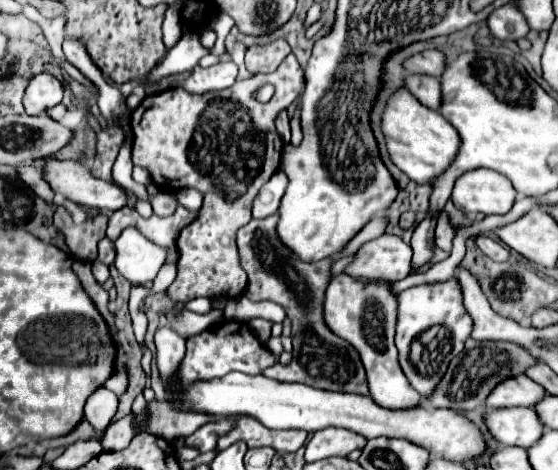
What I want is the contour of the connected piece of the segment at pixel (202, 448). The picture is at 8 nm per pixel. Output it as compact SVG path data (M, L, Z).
M221 420L221 422L211 422L201 426L195 434L185 438L185 446L197 448L199 452L209 452L215 450L215 442L221 434L225 434L225 430L229 430L229 426L233 426L233 420Z

